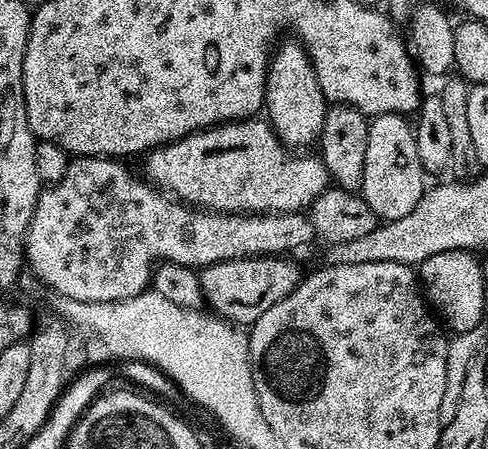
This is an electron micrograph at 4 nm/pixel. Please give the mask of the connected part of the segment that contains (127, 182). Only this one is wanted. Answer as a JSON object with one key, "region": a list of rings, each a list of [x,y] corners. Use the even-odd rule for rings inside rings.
{"region":[[[81,156],[75,159],[72,159],[70,163],[68,163],[67,169],[65,170],[65,174],[60,178],[59,181],[55,184],[48,184],[46,187],[42,189],[39,193],[39,197],[37,198],[37,206],[33,210],[33,222],[29,222],[29,230],[27,231],[27,258],[25,261],[26,267],[28,269],[31,268],[35,271],[35,276],[40,280],[43,284],[48,284],[49,287],[52,288],[55,292],[60,292],[58,295],[62,297],[64,300],[76,300],[77,302],[121,302],[122,300],[128,300],[129,298],[133,298],[137,294],[141,294],[142,292],[148,291],[151,277],[155,271],[156,264],[180,264],[181,266],[185,266],[186,268],[193,268],[196,270],[202,270],[209,267],[210,264],[220,264],[223,260],[242,260],[244,256],[269,256],[272,254],[291,254],[291,251],[294,248],[299,248],[302,244],[307,244],[310,240],[314,241],[316,239],[315,227],[313,226],[313,222],[311,221],[310,215],[304,214],[303,212],[276,212],[274,214],[240,214],[238,212],[212,212],[210,210],[204,210],[198,206],[192,206],[190,204],[184,204],[174,198],[172,198],[168,193],[158,189],[154,184],[148,182],[142,175],[134,176],[133,173],[130,172],[129,169],[126,168],[126,163],[120,162],[115,158],[108,158],[106,156]]]}

